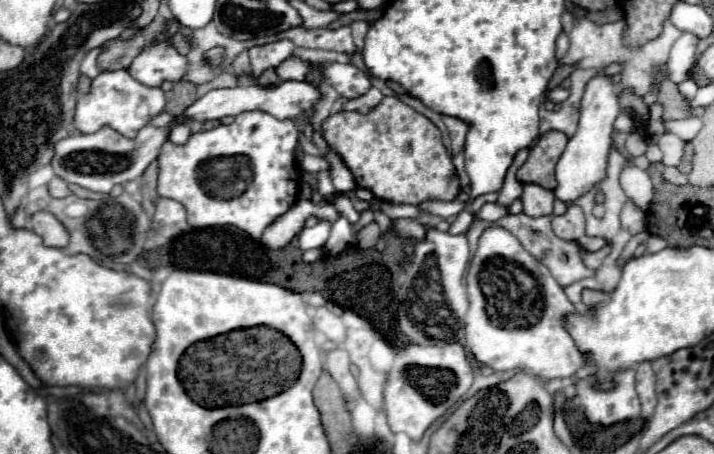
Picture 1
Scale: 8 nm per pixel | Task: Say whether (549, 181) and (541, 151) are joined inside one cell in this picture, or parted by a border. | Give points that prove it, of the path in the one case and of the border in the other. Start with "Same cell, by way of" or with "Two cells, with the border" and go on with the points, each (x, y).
Same cell, by way of (539, 167)

